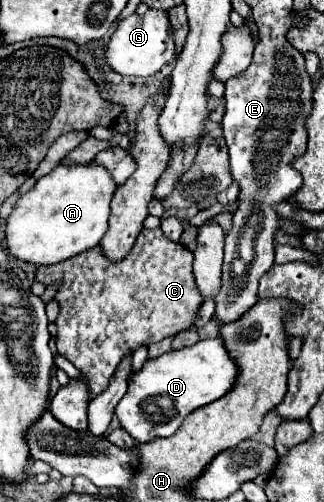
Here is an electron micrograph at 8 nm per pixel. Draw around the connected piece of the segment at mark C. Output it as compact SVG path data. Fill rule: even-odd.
M142 229L130 255L120 263L104 259L100 247L56 267L38 267L36 281L56 287L60 313L56 347L86 379L90 395L100 395L120 361L142 345L192 329L202 295L192 273L192 251L174 243L160 229Z

